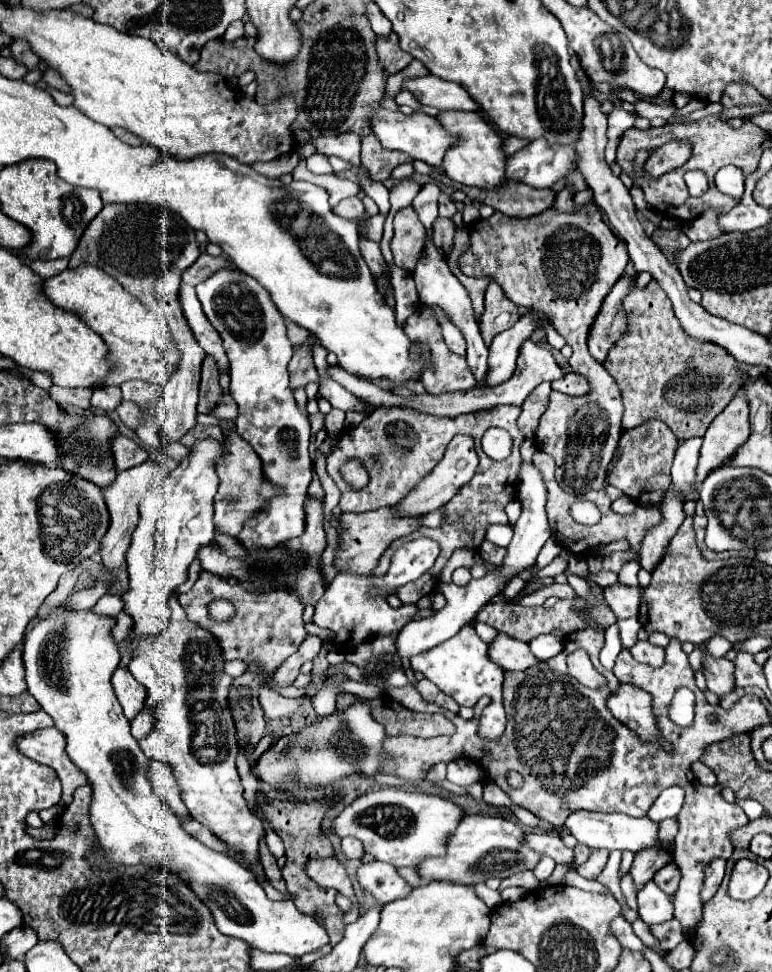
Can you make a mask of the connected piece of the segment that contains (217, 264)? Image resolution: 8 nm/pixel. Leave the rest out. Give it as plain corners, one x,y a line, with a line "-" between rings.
203,251
199,255
199,259
183,273
183,283
189,283
189,285
195,287
197,283
209,279
211,275
215,275
221,269
229,269
231,271
231,269
237,269
237,267
225,257
211,257
207,251

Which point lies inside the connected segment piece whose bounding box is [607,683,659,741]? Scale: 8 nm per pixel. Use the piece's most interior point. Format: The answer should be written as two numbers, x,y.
633,707

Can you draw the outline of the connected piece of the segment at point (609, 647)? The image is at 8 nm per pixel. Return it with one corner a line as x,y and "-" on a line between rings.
611,625
607,631
605,631
605,645
601,649
601,665
605,669
613,669
615,665
615,657
619,655
619,651
623,649
621,645
621,639
619,639
619,627
617,625

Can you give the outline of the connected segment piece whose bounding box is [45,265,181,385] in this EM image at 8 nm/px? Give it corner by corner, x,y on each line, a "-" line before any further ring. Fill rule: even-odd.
89,265
67,269
57,277
45,279
45,295
55,305
79,313
83,321
109,345
109,359
115,365
115,371
111,371
107,377
109,385
121,385
129,379
165,385
171,379
181,361
181,353
175,347
169,325
155,319
153,313
145,309
141,301
125,291
113,277

